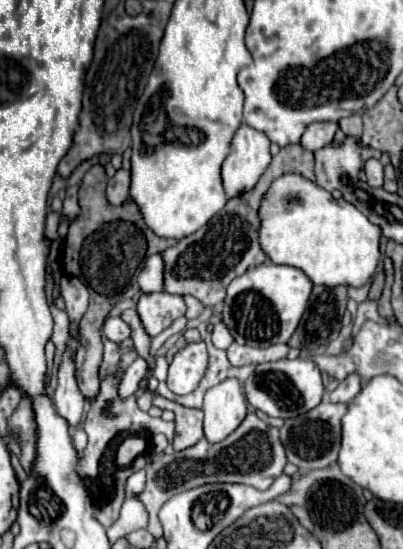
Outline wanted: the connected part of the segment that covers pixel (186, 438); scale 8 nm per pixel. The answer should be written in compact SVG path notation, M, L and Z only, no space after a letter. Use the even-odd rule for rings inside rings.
M153 393L153 405L159 409L169 409L175 413L175 451L183 451L193 447L199 439L203 439L203 411L187 409L175 401L169 401L157 393Z

